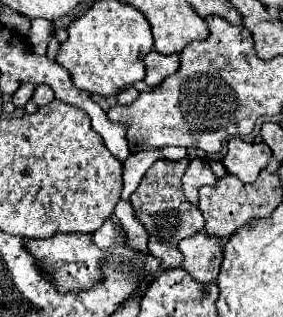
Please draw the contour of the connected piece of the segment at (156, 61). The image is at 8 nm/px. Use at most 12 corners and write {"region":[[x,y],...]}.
{"region":[[151,50],[143,58],[151,88],[177,72],[179,54]]}

